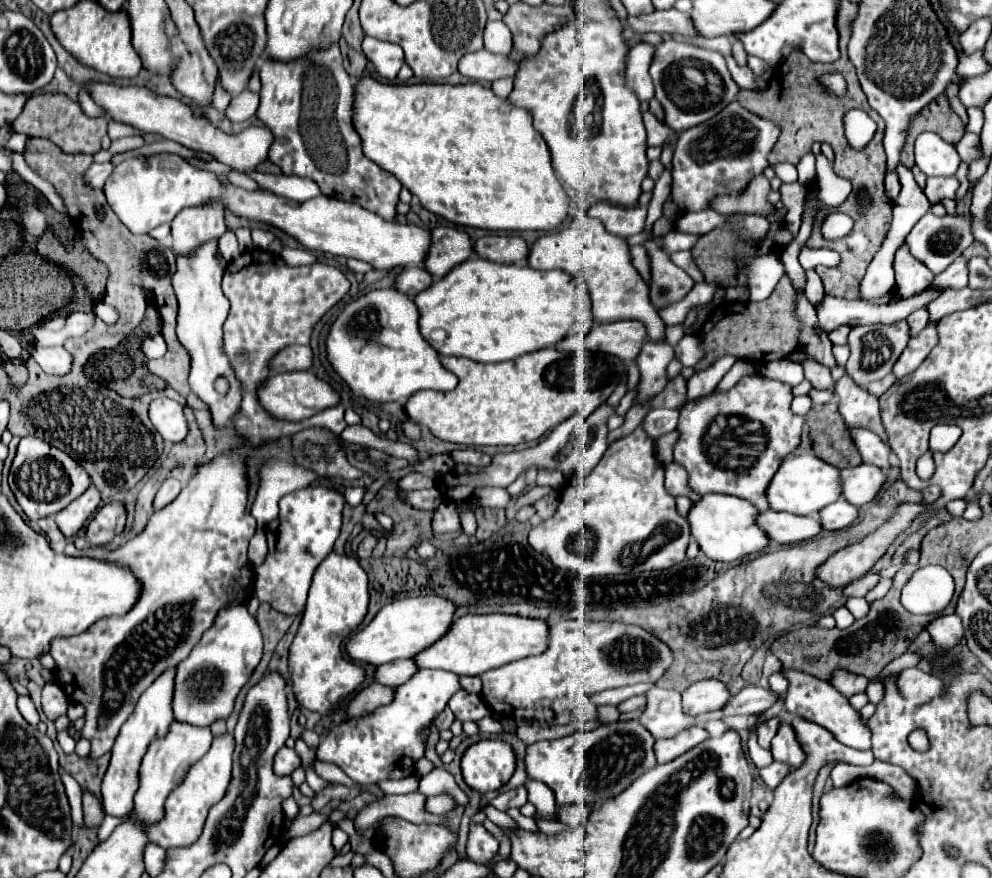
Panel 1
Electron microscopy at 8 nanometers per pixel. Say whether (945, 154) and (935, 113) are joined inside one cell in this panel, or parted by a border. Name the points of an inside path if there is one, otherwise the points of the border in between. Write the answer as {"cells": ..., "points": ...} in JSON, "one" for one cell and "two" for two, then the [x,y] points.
{"cells":"two","points":[[915,167],[915,141],[921,133],[936,133],[941,136],[943,141],[955,146]]}

